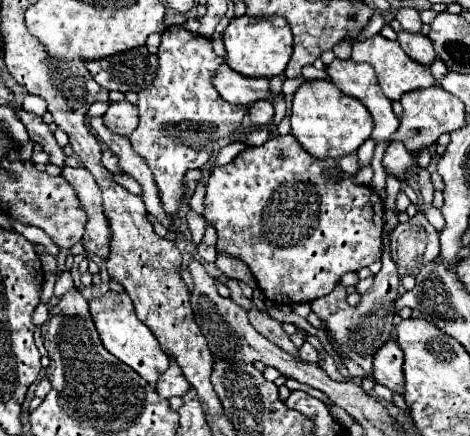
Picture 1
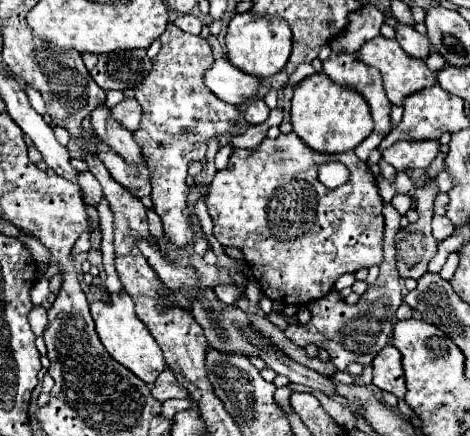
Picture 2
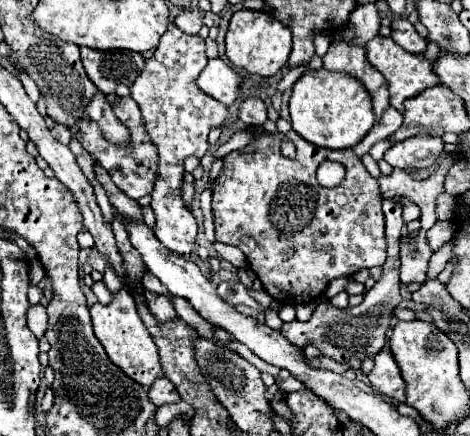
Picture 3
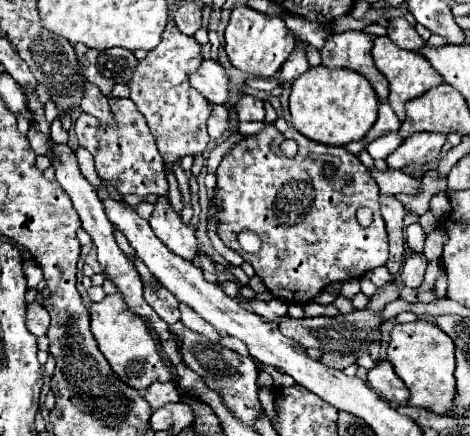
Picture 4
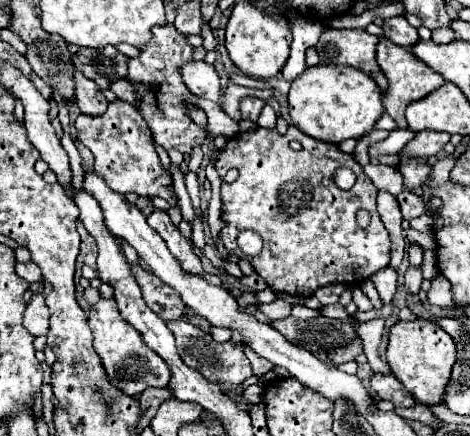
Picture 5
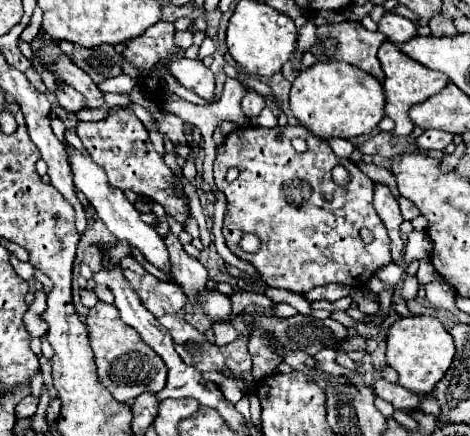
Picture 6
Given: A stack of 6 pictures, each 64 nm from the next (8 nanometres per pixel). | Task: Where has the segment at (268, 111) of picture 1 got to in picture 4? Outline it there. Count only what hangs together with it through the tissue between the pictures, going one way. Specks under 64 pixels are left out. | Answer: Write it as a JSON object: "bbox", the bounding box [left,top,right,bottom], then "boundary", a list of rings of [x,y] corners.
{"bbox":[236,96,264,122],"boundary":[[[242,96],[236,104],[238,110],[238,120],[242,122],[262,122],[264,120],[264,102],[254,98],[254,96]]]}

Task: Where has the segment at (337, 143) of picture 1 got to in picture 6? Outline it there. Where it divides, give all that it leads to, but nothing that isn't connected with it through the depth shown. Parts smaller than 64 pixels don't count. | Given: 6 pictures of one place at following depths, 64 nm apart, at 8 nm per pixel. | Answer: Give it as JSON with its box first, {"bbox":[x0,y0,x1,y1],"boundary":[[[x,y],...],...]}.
{"bbox":[290,62,384,138],"boundary":[[[318,62],[302,70],[290,90],[290,110],[314,136],[352,138],[370,134],[384,118],[384,86],[364,70],[344,62]]]}

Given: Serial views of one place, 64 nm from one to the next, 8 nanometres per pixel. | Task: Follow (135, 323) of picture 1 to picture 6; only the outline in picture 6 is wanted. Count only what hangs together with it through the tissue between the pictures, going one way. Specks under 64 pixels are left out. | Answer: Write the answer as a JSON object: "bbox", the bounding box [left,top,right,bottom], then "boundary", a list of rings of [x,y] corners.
{"bbox":[86,302,166,402],"boundary":[[[98,302],[94,308],[88,310],[86,316],[86,330],[90,336],[90,346],[94,352],[96,374],[100,384],[112,392],[114,400],[130,402],[142,392],[160,392],[166,384],[166,368],[160,356],[140,340],[140,334],[120,320],[114,304]]]}

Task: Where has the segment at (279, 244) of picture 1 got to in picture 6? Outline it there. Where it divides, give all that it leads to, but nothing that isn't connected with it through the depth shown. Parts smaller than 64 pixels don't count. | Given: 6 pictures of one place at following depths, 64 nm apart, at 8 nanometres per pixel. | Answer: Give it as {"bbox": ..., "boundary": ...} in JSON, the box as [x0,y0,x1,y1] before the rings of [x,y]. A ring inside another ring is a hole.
{"bbox":[214,126,390,292],"boundary":[[[246,126],[230,132],[224,142],[216,148],[216,160],[214,160],[214,180],[218,190],[226,194],[226,216],[222,234],[226,238],[226,246],[232,254],[238,258],[250,262],[256,266],[256,270],[262,274],[264,282],[274,288],[284,288],[290,292],[308,292],[316,286],[326,286],[330,282],[344,284],[350,288],[364,288],[368,280],[380,270],[382,266],[390,264],[390,238],[386,234],[386,228],[376,214],[372,206],[374,196],[374,182],[358,170],[358,166],[352,160],[340,160],[330,150],[328,142],[312,136],[304,126],[276,126],[276,128],[262,128],[262,126]],[[294,136],[300,136],[308,142],[308,150],[304,154],[298,154],[290,140]],[[342,164],[350,172],[348,186],[338,186],[332,180],[332,168]],[[228,168],[238,168],[238,178],[234,182],[226,182],[224,176]],[[360,228],[368,228],[374,234],[374,240],[370,244],[364,244],[360,238]],[[244,234],[254,234],[260,240],[260,248],[252,254],[244,252],[240,248],[240,240]]]}

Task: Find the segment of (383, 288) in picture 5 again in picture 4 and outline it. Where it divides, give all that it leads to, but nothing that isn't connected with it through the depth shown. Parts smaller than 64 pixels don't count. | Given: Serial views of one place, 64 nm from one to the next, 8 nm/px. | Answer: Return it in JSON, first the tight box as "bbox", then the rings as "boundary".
{"bbox":[365,266,393,288],"boundary":[[[385,266],[378,267],[365,274],[378,288],[382,288],[385,284],[391,282],[393,279]]]}

